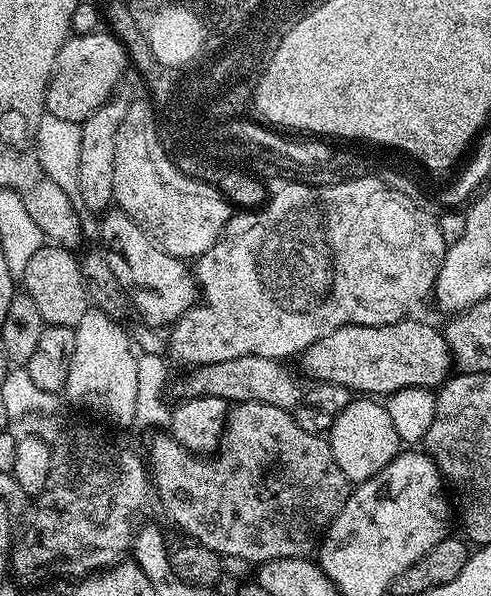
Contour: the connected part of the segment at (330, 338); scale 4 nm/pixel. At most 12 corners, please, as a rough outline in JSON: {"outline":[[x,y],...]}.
{"outline":[[348,324],[300,371],[385,398],[451,375],[440,327]]}

